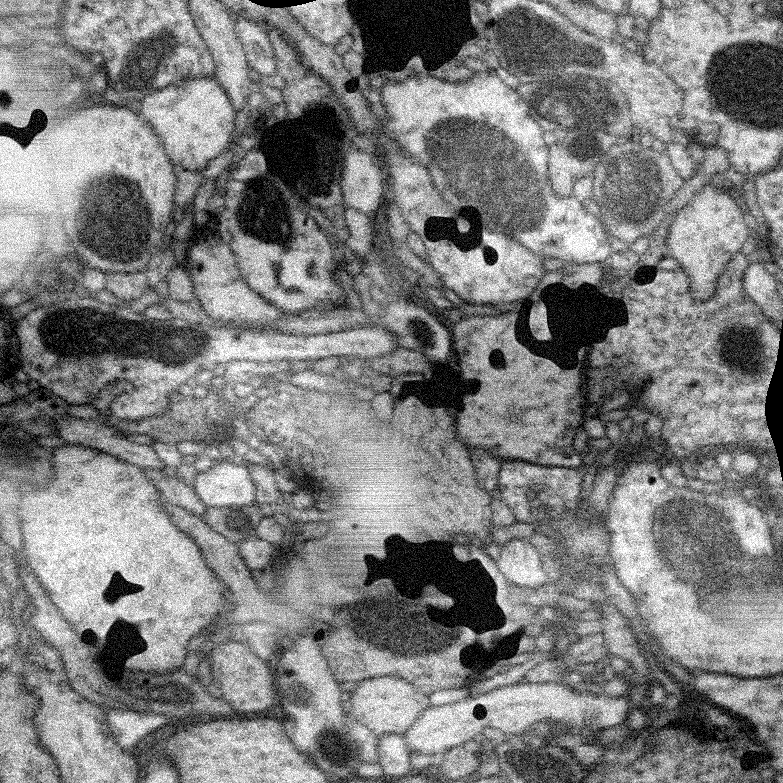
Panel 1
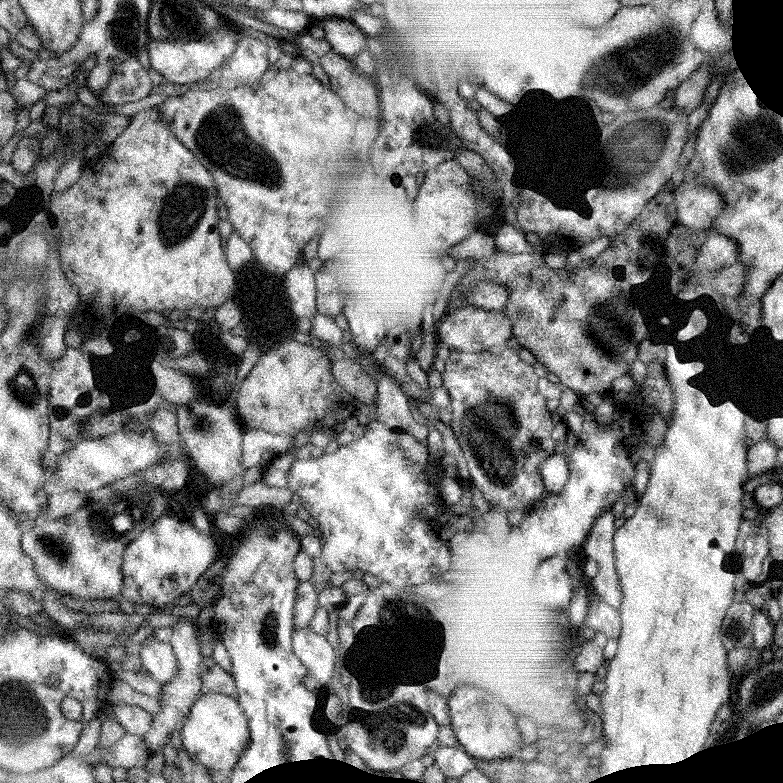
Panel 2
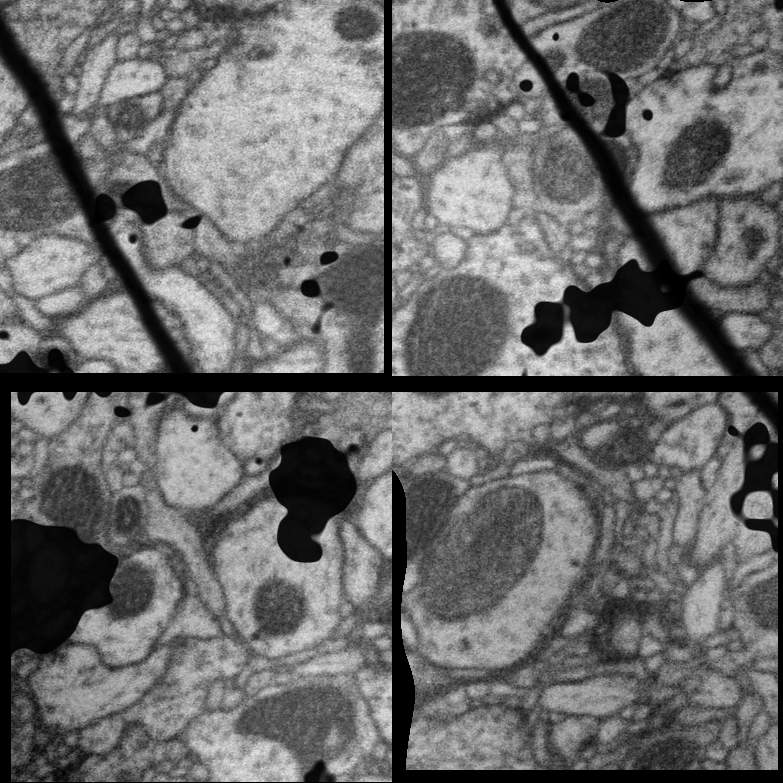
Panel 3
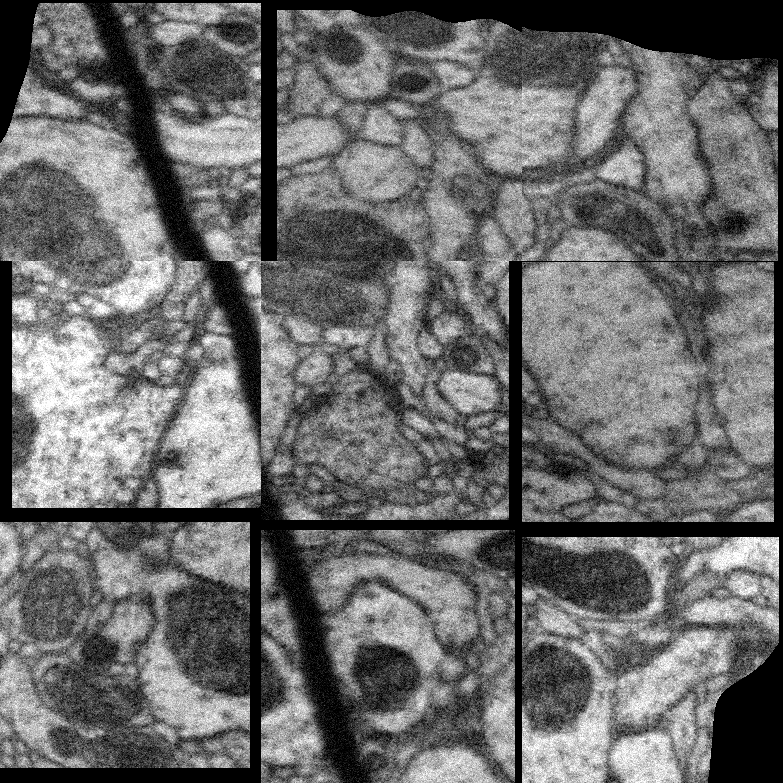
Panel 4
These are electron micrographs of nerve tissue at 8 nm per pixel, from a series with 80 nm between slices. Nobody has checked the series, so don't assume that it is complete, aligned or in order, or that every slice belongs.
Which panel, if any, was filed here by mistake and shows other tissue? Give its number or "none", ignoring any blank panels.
2

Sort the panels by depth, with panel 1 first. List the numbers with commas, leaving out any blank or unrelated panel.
1, 4, 3

